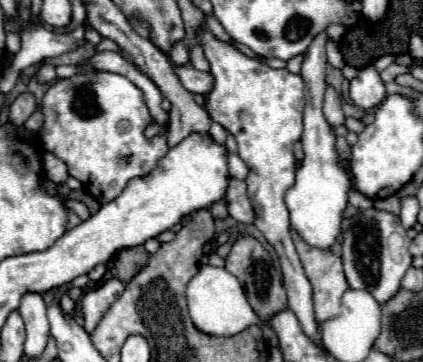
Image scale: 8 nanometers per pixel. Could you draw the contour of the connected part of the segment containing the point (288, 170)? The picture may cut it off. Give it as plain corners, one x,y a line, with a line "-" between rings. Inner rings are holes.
201,23
195,33
195,43
203,47
207,61
211,63
211,73
215,85
205,97
205,109
211,119
223,125
237,141
237,155
247,163
247,189
249,199
255,209
255,227
265,235
265,239
275,247
283,285
289,297
289,309
297,315
303,331
321,343
319,325
313,313
311,301
311,283
303,273
299,255
289,235
289,213
283,203
283,193
295,181
295,157
293,143
299,141
303,133
303,105
305,105
305,83
299,75
289,73
287,69
271,69
265,63
243,55
231,43
219,41
207,27

